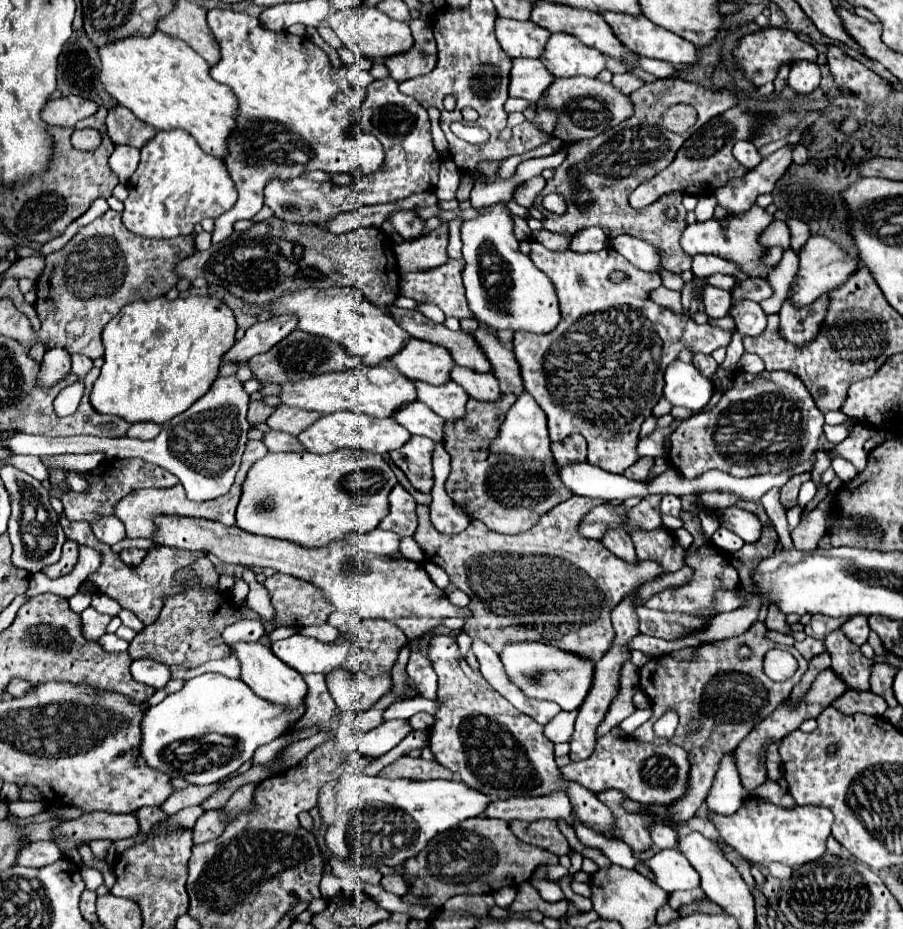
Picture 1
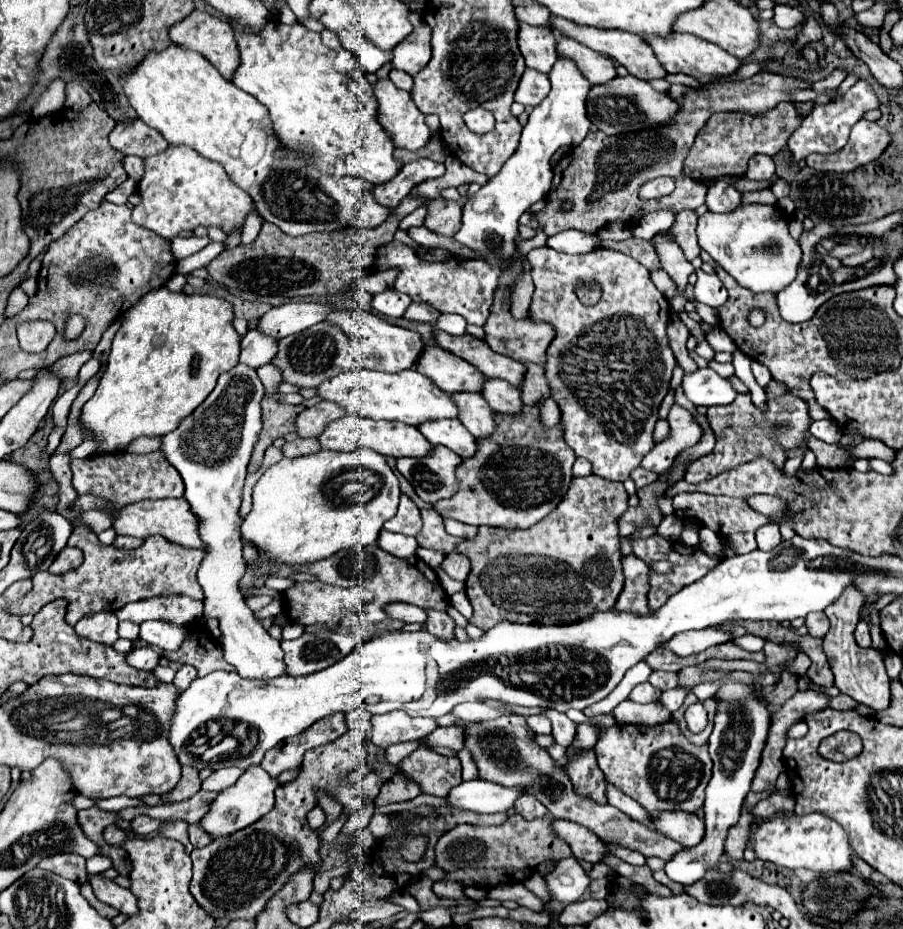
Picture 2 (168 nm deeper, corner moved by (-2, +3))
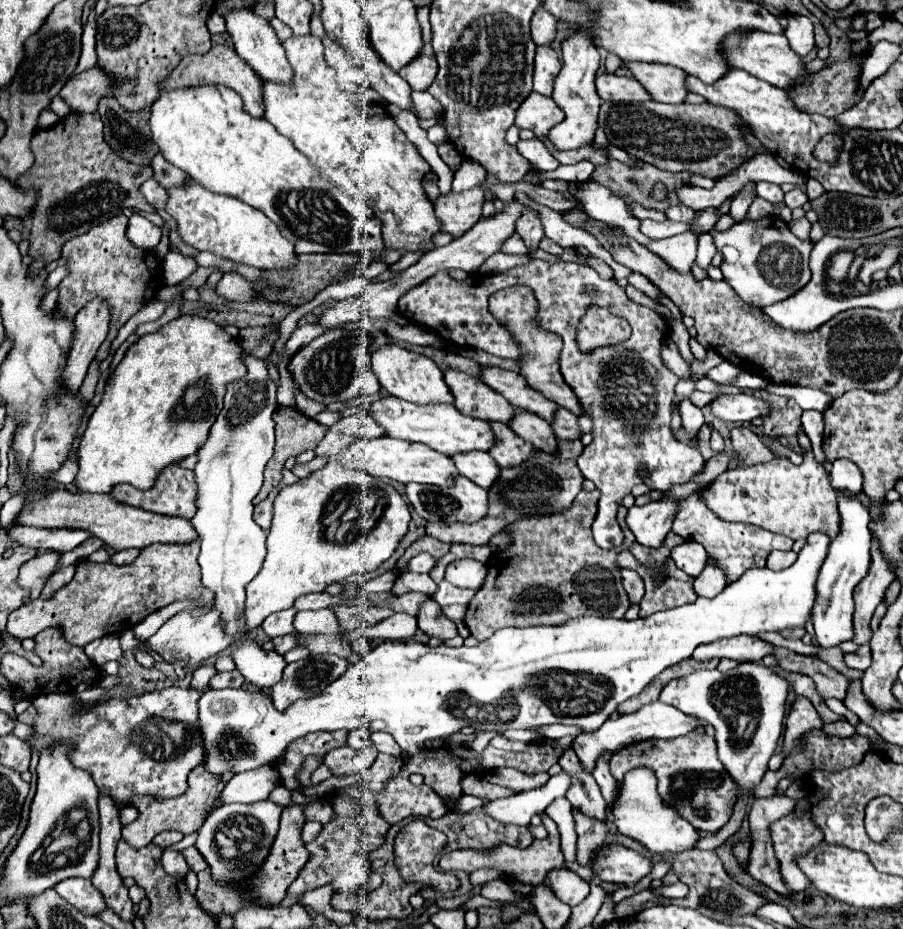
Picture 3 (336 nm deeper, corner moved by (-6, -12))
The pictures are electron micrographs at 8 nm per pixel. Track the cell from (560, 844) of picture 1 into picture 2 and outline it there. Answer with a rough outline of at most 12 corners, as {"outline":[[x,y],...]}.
{"outline":[[555,819],[553,833],[579,861],[599,863],[605,843],[589,829]]}

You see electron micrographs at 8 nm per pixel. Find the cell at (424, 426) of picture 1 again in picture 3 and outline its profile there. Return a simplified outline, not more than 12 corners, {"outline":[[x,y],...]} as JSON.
{"outline":[[485,452],[453,456],[461,476],[489,490],[499,476]]}

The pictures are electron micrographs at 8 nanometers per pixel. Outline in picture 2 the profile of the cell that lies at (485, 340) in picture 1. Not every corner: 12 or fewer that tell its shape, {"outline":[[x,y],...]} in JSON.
{"outline":[[523,363],[521,399],[539,405],[549,397],[545,373],[537,363]]}

